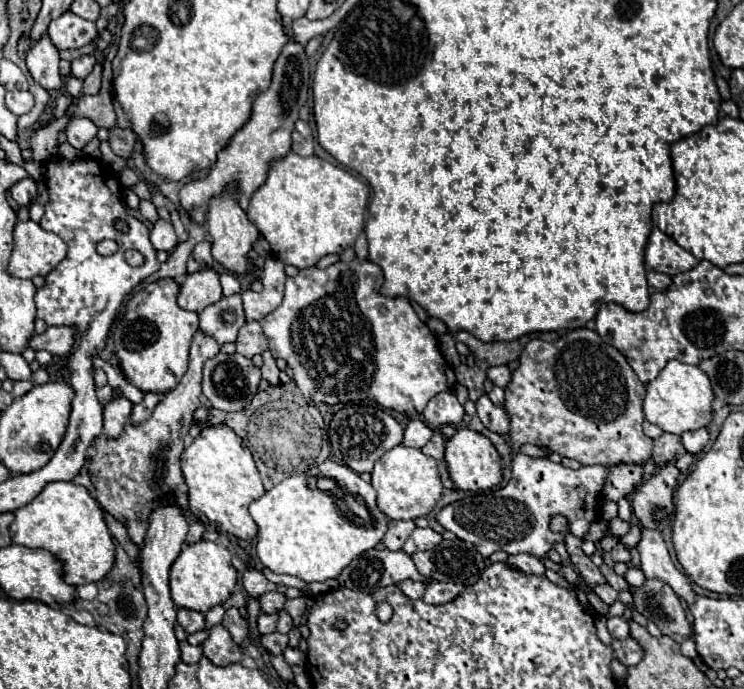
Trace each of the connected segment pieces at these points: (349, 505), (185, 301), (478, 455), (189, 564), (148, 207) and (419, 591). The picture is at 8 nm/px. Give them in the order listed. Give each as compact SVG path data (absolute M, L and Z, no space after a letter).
M333 460L281 480L255 500L249 512L259 526L257 556L263 566L305 582L337 578L355 556L381 542L389 522L375 504L375 488Z
M211 268L199 270L195 274L187 274L185 282L179 290L179 306L191 312L203 312L207 306L221 300L221 284L219 274Z
M459 428L453 438L445 444L445 462L449 466L449 476L459 490L487 490L501 482L501 456L495 446L483 434L471 428Z
M199 540L183 548L171 566L169 588L171 598L179 608L189 608L205 614L209 608L223 604L233 594L235 584L237 584L237 570L231 564L231 552L215 542Z
M141 200L141 206L139 206L139 212L143 214L143 218L147 218L149 222L157 222L159 220L159 214L157 214L157 208L149 202L149 200Z
M403 580L403 582L399 584L399 588L401 588L401 592L403 592L405 596L417 600L417 598L423 598L423 592L425 592L427 584L423 584L423 582L413 582L413 580Z

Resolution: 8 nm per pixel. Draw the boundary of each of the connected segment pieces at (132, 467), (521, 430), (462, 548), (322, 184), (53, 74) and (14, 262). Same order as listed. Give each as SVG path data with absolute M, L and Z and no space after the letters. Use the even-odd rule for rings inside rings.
M201 330L195 332L191 344L189 370L177 384L177 388L163 394L155 412L141 426L125 424L123 434L117 440L95 438L93 446L97 454L91 458L89 474L95 486L95 498L103 510L113 514L121 524L125 524L131 540L137 546L143 546L147 532L147 516L155 508L155 502L167 494L173 494L175 504L187 510L187 486L181 476L179 456L185 448L185 434L193 424L193 412L201 402L201 370L205 360L213 358L219 352L219 344Z
M579 328L567 332L565 338L557 342L529 340L521 358L519 368L513 372L509 386L505 388L505 410L511 416L511 446L519 450L523 444L531 442L541 448L549 448L561 456L575 458L583 466L607 464L615 466L621 462L645 464L651 458L653 440L643 434L643 400L645 384L631 370L621 352L603 342L597 332Z
M459 538L443 540L437 548L415 552L411 558L423 576L439 582L471 586L483 572L483 556L475 550L475 546Z
M289 152L271 162L267 180L251 196L247 214L283 264L309 268L325 254L337 254L357 240L365 226L367 202L369 188L357 176L317 156L303 158Z
M43 36L31 46L27 54L27 68L33 80L47 92L57 92L63 88L63 78L59 74L59 52L49 36Z
M17 222L15 248L7 272L15 278L33 278L49 274L67 254L67 244L53 232L43 230L37 222Z

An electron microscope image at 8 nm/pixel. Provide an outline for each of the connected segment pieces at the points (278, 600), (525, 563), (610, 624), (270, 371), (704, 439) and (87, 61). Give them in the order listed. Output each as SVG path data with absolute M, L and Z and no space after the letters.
M265 592L259 596L259 604L261 604L261 610L271 614L271 612L279 612L283 610L283 604L285 604L285 596L281 592Z
M517 554L517 556L509 556L505 562L511 564L511 566L521 568L525 574L545 576L545 566L543 566L543 562L541 562L539 558L535 558L535 556L529 556L529 554Z
M621 616L609 618L609 620L607 620L607 630L609 630L609 634L611 634L613 638L617 638L617 640L627 638L627 636L629 636L629 622L627 622L625 618L621 618Z
M263 352L263 368L261 368L261 376L271 384L271 386L279 386L279 368L275 366L275 358L269 352Z
M701 428L701 430L693 430L693 432L685 432L681 438L683 438L683 446L689 454L699 454L699 452L703 452L703 448L709 442L709 432L705 428Z
M83 56L83 58L75 58L75 60L71 62L71 76L79 78L79 80L87 78L87 76L91 74L91 70L93 70L95 62L97 62L97 60L95 60L95 56Z

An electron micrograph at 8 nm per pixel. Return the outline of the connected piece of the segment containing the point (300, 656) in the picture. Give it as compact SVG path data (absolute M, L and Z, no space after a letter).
M287 647L283 652L286 662L290 665L305 666L307 664L306 654L301 652L298 648Z

